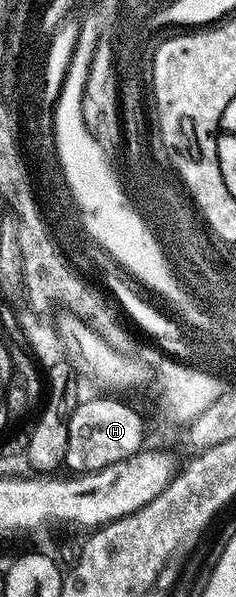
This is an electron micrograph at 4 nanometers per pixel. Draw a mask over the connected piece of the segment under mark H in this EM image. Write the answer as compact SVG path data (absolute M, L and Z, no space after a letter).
M83 399L72 414L68 426L68 454L65 462L65 467L71 468L71 473L99 472L143 451L142 435L146 432L142 425L143 413L121 399L102 399L106 400Z

